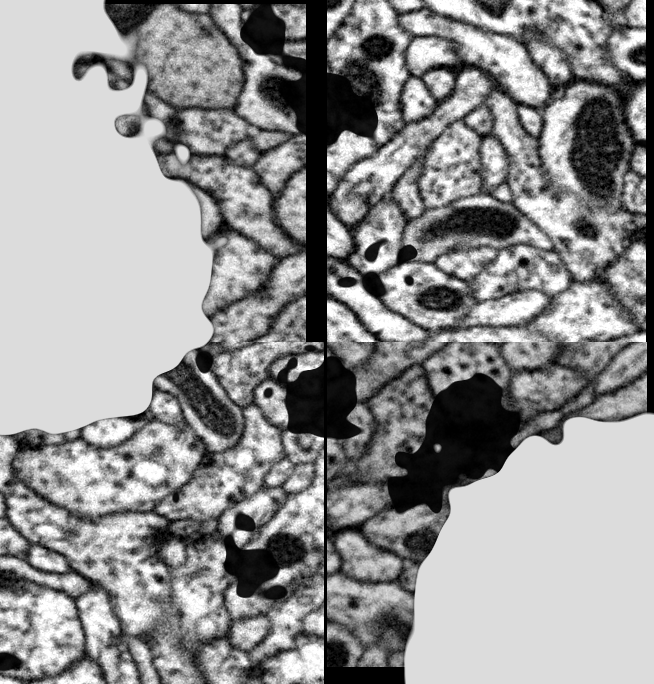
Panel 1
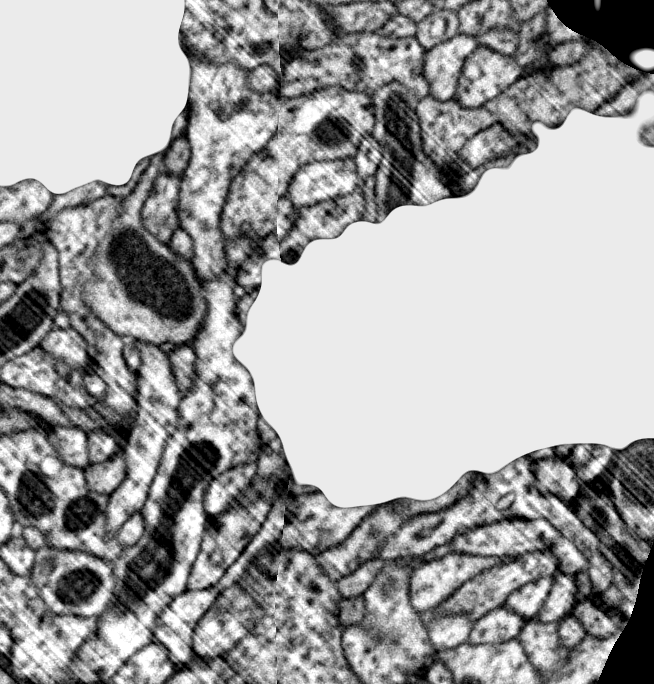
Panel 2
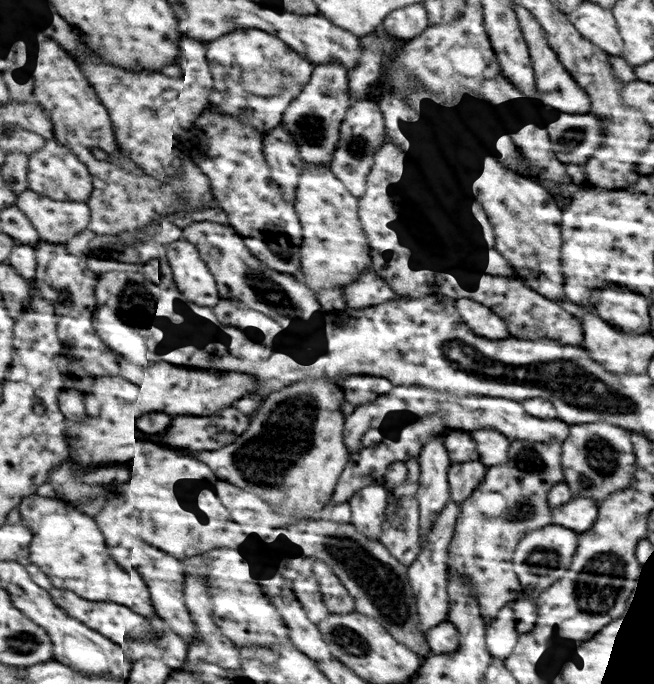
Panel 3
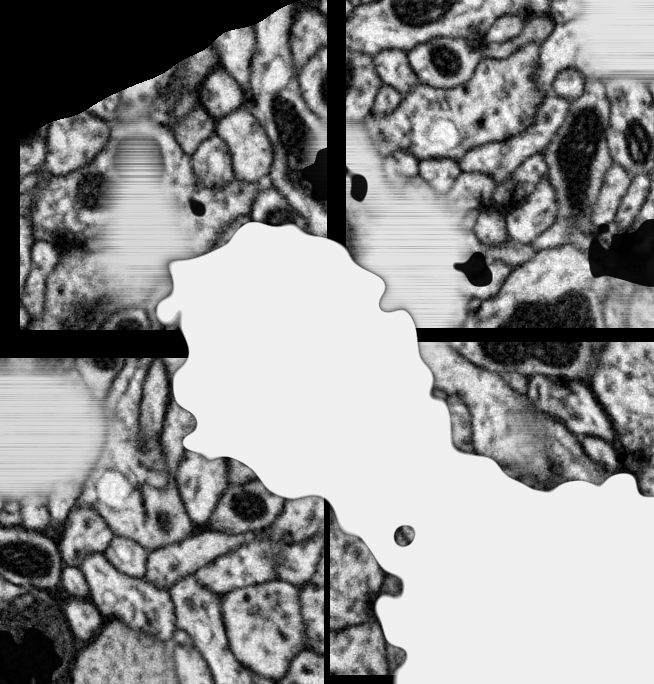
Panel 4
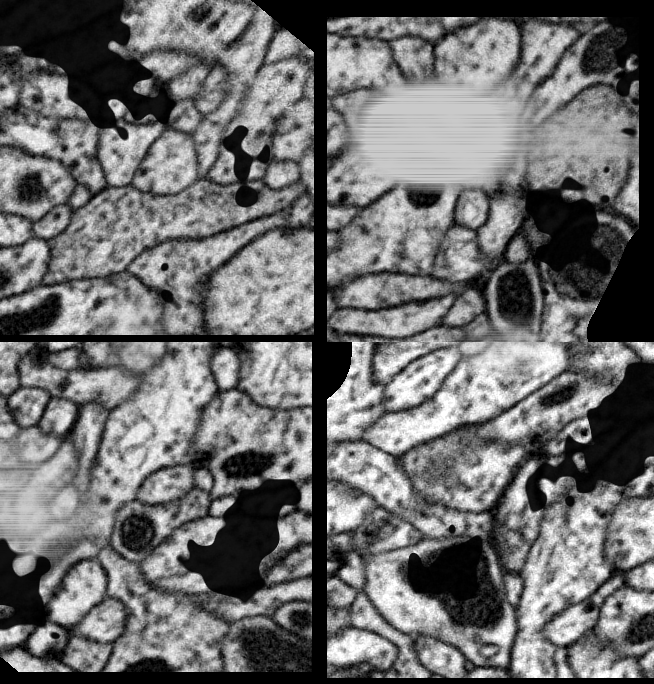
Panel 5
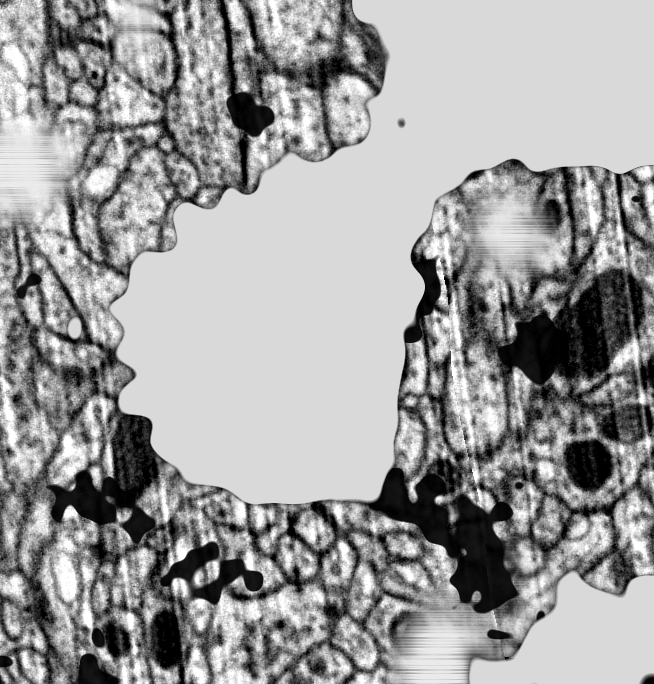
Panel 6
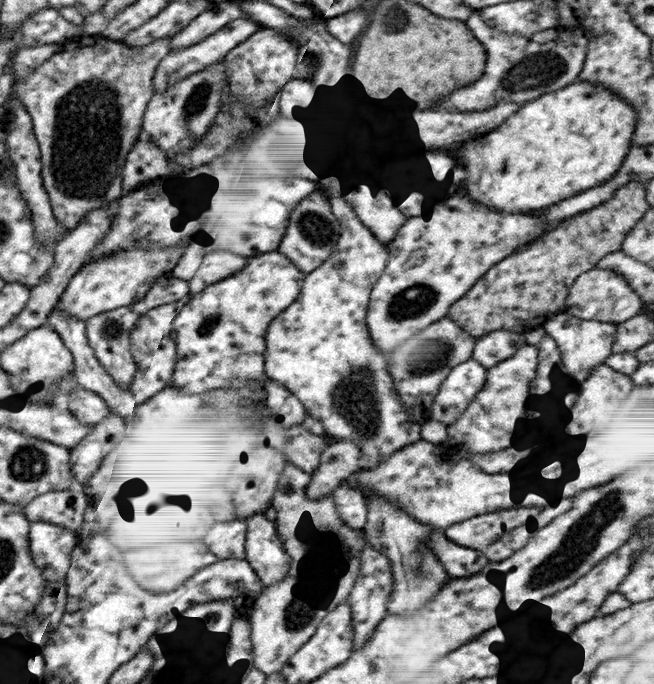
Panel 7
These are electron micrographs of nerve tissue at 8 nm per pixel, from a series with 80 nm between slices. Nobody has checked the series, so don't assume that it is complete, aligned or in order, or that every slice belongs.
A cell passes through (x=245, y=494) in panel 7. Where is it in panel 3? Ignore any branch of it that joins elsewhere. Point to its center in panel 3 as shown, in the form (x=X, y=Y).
(x=358, y=389)

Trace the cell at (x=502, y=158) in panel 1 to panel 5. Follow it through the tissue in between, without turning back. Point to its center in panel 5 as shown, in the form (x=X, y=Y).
(x=348, y=647)

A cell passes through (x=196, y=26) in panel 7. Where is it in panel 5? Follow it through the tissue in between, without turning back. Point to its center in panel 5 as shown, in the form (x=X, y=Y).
(x=471, y=303)

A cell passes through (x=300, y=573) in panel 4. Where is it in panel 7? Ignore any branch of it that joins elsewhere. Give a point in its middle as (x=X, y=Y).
(x=377, y=211)

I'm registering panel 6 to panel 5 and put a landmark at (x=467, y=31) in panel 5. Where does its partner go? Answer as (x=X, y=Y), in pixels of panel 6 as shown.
(x=324, y=116)

